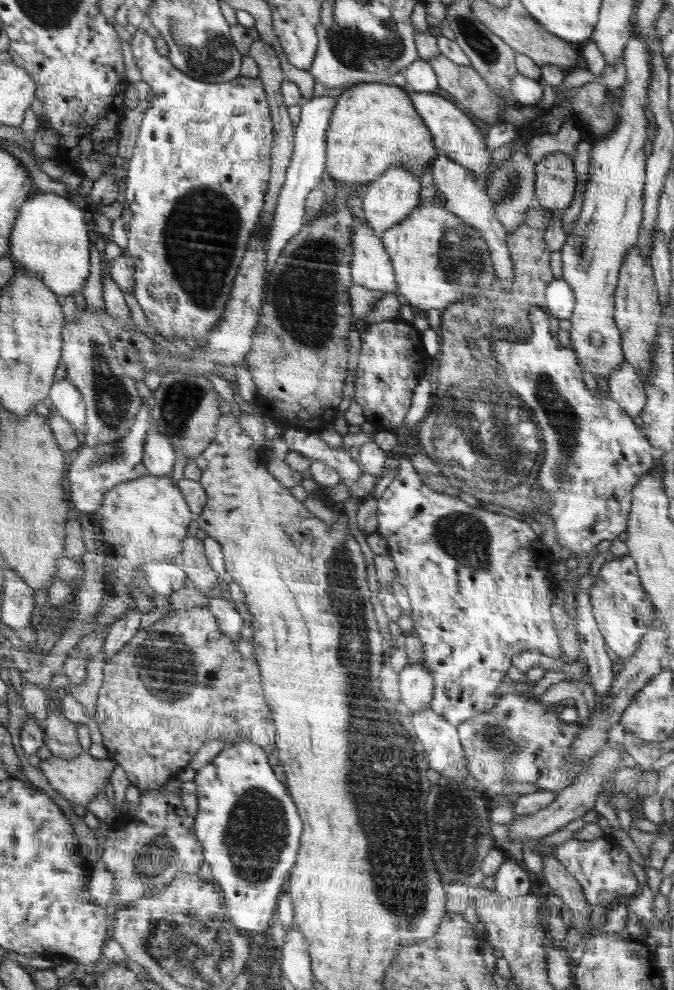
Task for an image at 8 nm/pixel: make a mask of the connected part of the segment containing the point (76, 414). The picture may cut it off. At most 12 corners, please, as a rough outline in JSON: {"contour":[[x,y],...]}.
{"contour":[[67,378],[54,383],[49,405],[81,436],[86,426],[82,395]]}

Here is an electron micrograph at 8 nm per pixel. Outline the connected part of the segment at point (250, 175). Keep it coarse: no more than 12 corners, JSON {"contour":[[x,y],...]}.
{"contour":[[262,82],[150,86],[123,165],[133,295],[170,342],[228,306],[269,187]]}

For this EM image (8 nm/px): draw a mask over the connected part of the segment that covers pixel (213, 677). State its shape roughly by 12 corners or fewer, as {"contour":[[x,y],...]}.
{"contour":[[207,607],[109,658],[95,720],[132,785],[159,790],[206,742],[269,754],[253,655]]}

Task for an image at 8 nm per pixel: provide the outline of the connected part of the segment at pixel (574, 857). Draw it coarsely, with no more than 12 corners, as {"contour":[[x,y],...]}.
{"contour":[[612,836],[568,840],[555,857],[594,906],[640,884]]}

